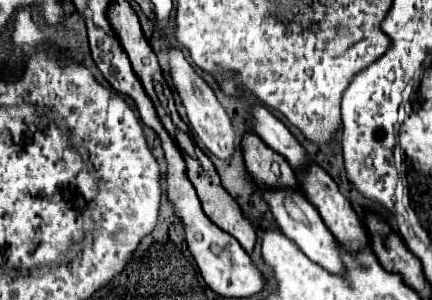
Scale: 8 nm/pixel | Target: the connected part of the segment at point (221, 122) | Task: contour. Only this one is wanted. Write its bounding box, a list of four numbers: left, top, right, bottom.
[170,50,234,160]

